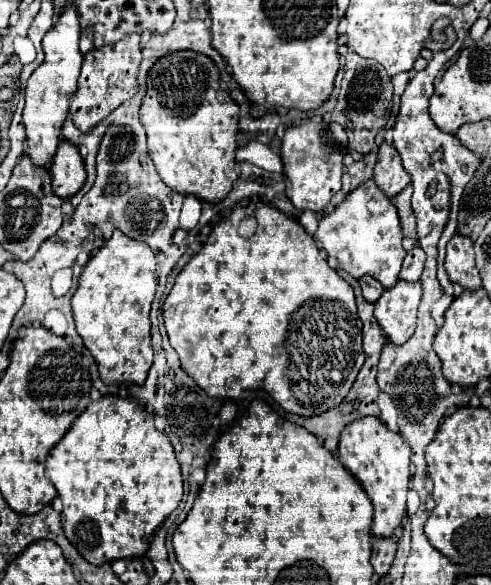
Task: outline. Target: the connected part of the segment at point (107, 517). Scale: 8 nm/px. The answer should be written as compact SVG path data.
M103 396L87 406L67 436L63 436L63 440L51 450L45 474L63 500L63 530L67 540L89 564L95 566L113 560L141 558L149 548L155 528L183 498L181 468L169 438L153 426L153 416L143 410L137 400L117 396Z

